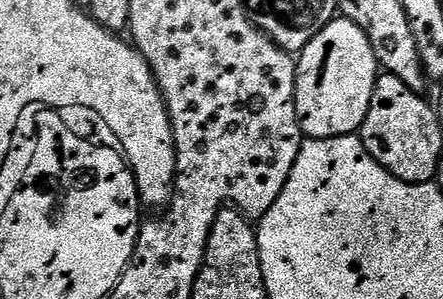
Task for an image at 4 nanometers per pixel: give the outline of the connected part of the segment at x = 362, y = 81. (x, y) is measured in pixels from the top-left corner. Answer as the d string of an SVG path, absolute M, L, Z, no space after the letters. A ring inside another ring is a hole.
M335 19L315 35L297 54L296 64L296 115L303 134L310 139L328 139L329 137L349 137L361 130L372 103L372 91L380 76L380 66L373 54L368 35L353 21Z

